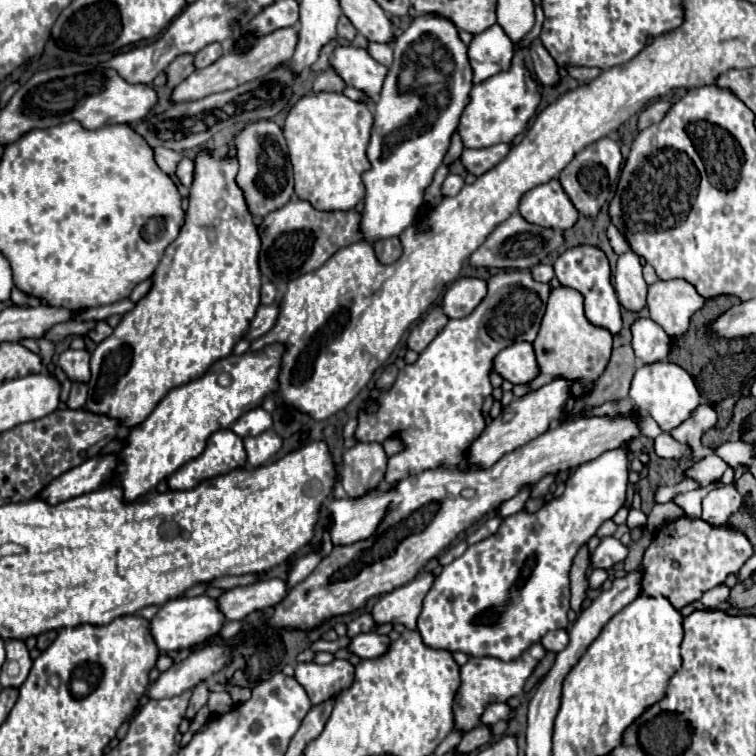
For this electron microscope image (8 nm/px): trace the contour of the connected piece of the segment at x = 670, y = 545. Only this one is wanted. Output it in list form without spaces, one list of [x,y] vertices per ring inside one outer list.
[[[680,516],[676,520],[666,522],[662,528],[658,528],[654,532],[654,538],[650,542],[650,546],[644,552],[642,558],[642,592],[640,596],[664,596],[666,600],[670,600],[670,604],[676,610],[682,610],[684,606],[696,602],[702,598],[704,592],[724,584],[724,580],[728,578],[728,574],[738,574],[740,568],[744,566],[744,562],[748,558],[752,558],[754,548],[752,542],[748,540],[748,536],[732,526],[732,524],[724,524],[722,528],[714,528],[712,524],[706,524],[702,518],[688,518],[688,516]]]

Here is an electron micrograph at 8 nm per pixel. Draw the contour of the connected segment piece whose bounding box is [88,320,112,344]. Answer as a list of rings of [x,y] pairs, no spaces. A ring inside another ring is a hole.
[[[100,320],[100,322],[96,324],[96,328],[88,332],[88,338],[90,338],[90,340],[94,340],[94,342],[98,344],[98,342],[106,340],[106,336],[110,336],[110,332],[112,332],[112,328],[110,328],[104,320]]]

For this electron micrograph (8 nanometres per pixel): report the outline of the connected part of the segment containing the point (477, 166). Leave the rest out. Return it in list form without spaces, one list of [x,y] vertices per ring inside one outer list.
[[[494,144],[488,148],[480,148],[480,150],[464,150],[462,164],[468,172],[480,176],[488,172],[490,168],[494,168],[510,152],[510,148],[512,144]]]

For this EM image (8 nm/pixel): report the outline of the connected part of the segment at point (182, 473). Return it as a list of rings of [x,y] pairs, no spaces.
[[[218,430],[210,436],[206,450],[178,468],[170,478],[168,486],[172,490],[178,488],[194,488],[202,480],[210,480],[210,476],[220,476],[230,470],[236,470],[246,464],[246,450],[240,436],[234,436],[232,430]]]

